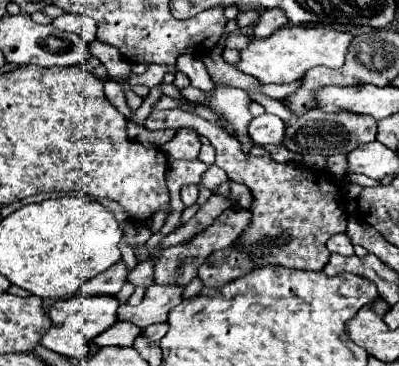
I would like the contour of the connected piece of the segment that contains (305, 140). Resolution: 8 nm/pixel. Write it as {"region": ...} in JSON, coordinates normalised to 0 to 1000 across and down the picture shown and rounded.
{"region":[[[779,298],[774,309],[739,320],[719,342],[714,363],[714,402],[734,418],[805,418],[805,423],[840,423],[840,418],[880,418],[885,407],[940,385],[945,369],[945,331],[930,314],[890,314],[880,303],[845,303],[820,309],[810,298]]]}

